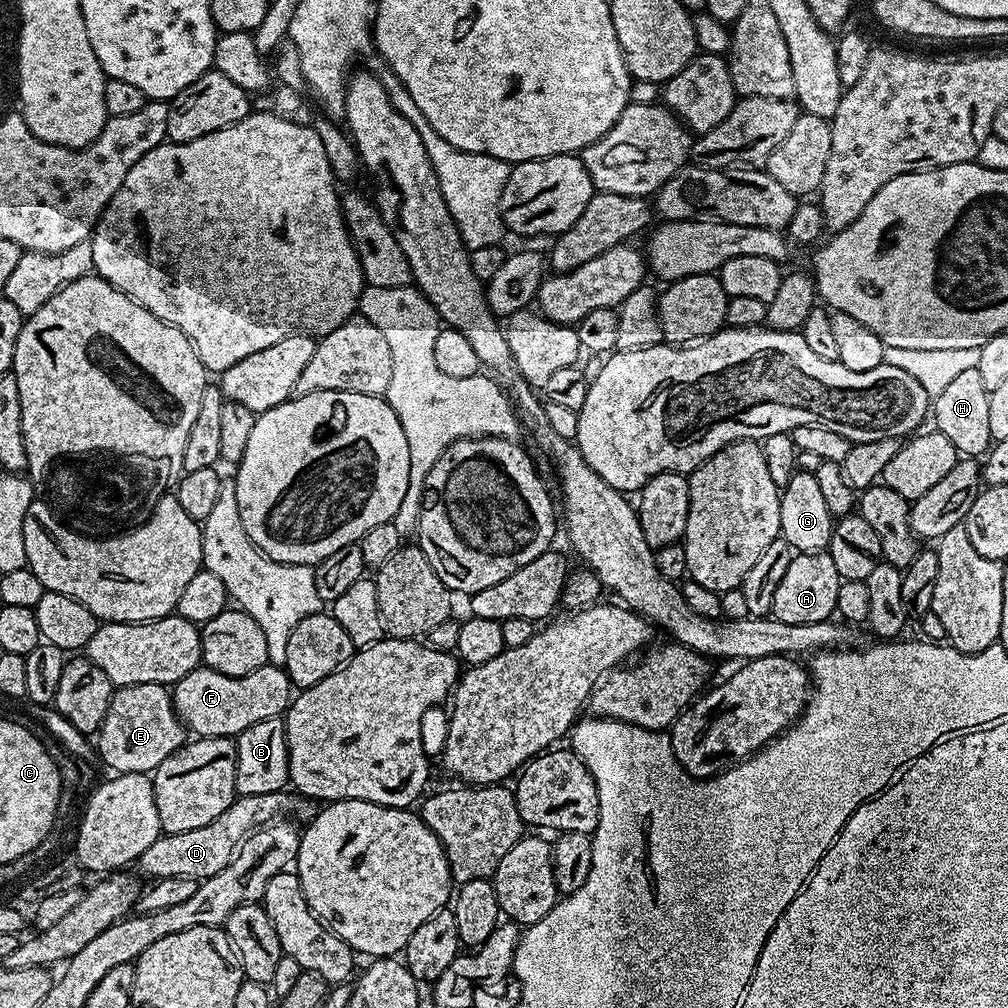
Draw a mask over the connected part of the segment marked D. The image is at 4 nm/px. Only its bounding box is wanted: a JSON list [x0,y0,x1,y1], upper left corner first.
[138,790,317,882]

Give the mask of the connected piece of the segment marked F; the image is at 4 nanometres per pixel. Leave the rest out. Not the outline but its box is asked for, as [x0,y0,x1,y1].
[171,663,294,738]

